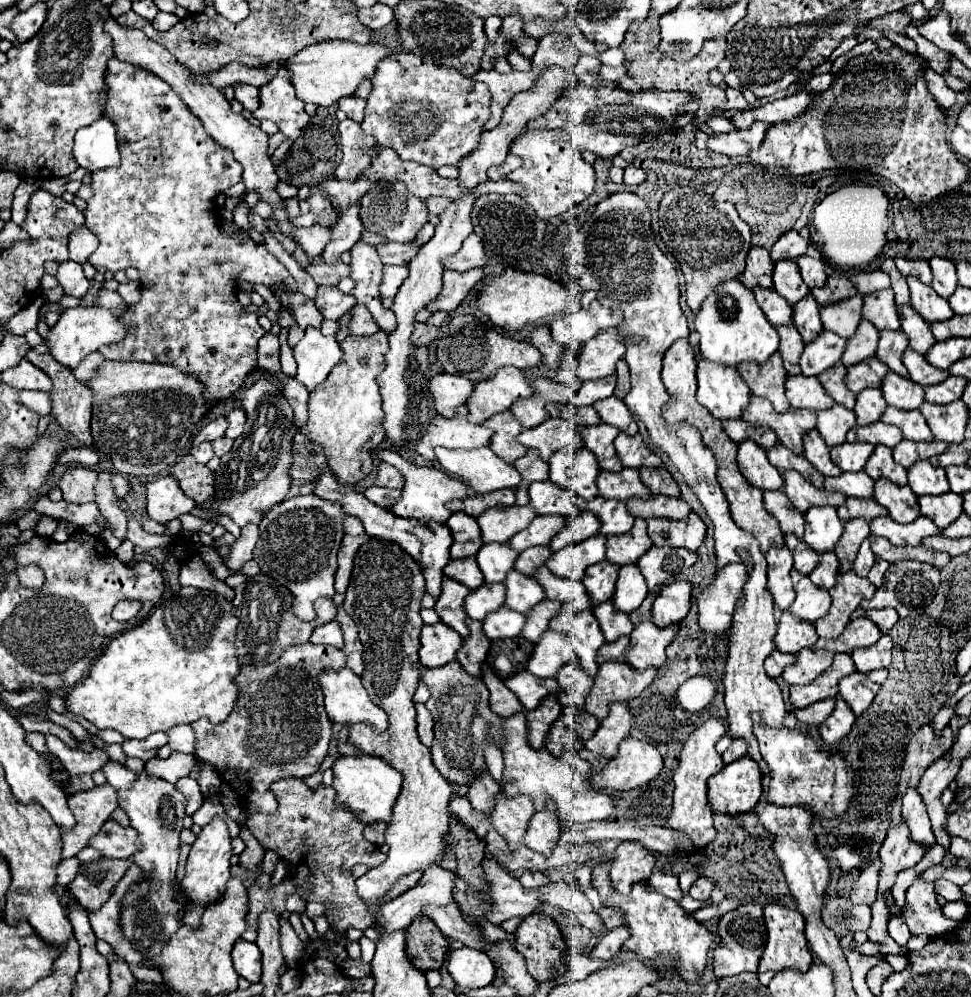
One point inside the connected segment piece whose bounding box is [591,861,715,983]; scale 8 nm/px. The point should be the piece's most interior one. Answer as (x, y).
(660, 930)

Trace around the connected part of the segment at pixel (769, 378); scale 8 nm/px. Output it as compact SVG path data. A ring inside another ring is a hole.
M777 351L765 363L739 363L737 371L753 395L771 401L779 413L789 409L789 401L785 397L787 371Z

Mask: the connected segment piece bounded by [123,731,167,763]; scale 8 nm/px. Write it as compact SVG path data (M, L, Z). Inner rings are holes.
M153 733L149 735L145 741L143 739L127 739L123 743L123 751L127 757L135 757L141 761L149 761L153 757L157 757L157 751L167 743L167 735L165 733Z

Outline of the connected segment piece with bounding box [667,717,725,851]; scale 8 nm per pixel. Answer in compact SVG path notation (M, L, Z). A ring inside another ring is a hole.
M711 717L707 723L703 723L697 731L689 735L679 757L679 769L673 773L675 795L673 795L673 809L667 819L667 827L689 837L693 851L703 851L709 843L713 843L717 835L713 827L713 811L707 801L707 781L711 775L715 775L717 771L725 767L721 755L715 751L715 743L723 737L723 733L725 733L725 727L717 717Z

